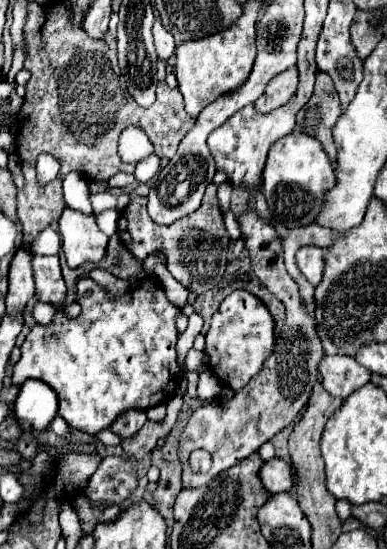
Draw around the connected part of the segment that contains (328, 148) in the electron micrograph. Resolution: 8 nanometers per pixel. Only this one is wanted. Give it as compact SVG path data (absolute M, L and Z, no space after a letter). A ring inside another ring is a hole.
M318 72L314 94L308 100L308 104L300 108L296 130L304 134L314 134L314 138L322 142L324 152L328 154L330 160L336 158L332 128L336 124L336 118L340 118L340 114L342 114L342 106L338 102L338 94L332 84L332 78L326 72Z

